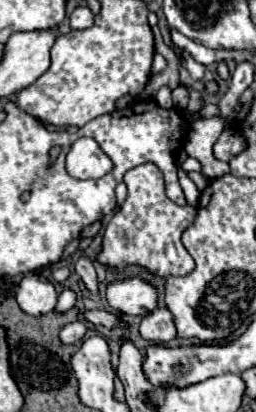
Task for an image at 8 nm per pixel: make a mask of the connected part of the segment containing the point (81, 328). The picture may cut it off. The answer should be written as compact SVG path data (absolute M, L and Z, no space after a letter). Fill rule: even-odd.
M71 322L71 324L67 324L67 326L61 328L61 336L59 338L65 344L75 344L77 340L81 340L85 336L85 332L87 332L85 322Z

